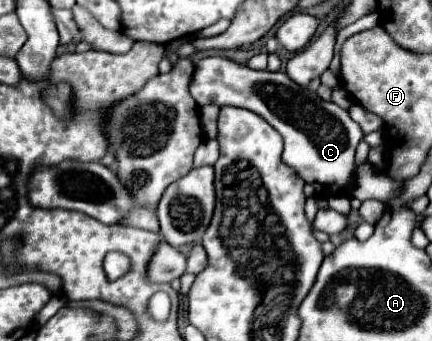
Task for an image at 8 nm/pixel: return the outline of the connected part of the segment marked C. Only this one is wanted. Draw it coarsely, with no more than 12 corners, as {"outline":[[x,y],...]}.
{"outline":[[197,62],[189,92],[247,108],[283,136],[283,162],[329,196],[363,132],[285,72]]}

